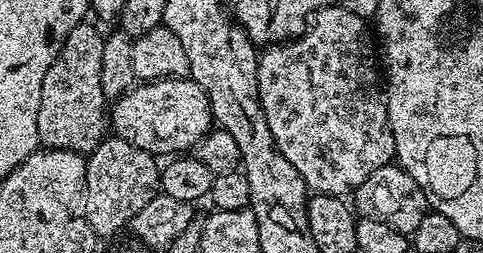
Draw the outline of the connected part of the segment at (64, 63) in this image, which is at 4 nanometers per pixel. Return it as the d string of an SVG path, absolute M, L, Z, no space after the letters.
M85 21L70 29L56 60L50 69L46 69L46 77L42 77L36 137L45 148L73 151L87 157L106 137L106 97L102 93L102 45L105 36L100 35L95 25L95 22Z

